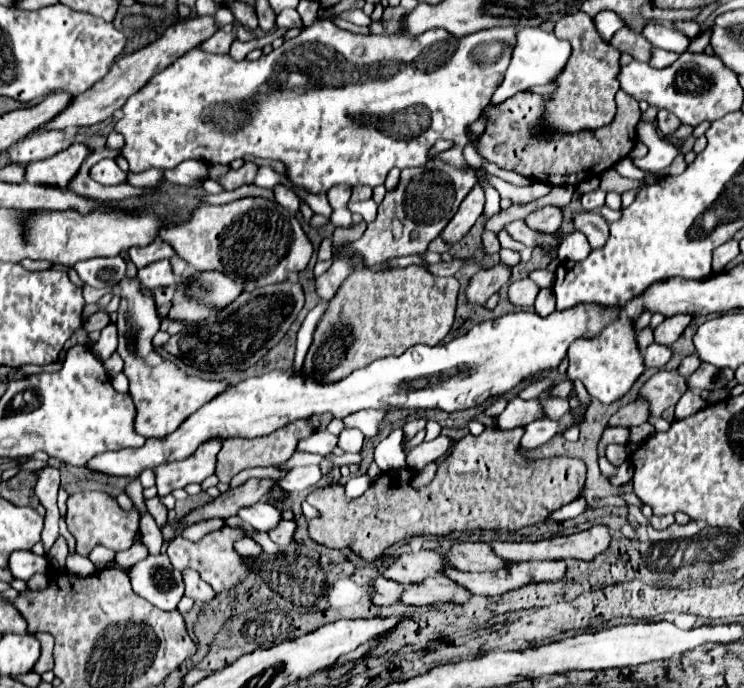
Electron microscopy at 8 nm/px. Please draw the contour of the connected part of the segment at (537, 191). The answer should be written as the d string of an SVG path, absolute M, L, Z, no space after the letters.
M489 172L483 174L483 180L485 180L487 184L491 184L503 198L505 198L505 196L511 198L513 204L537 200L537 198L549 194L551 188L553 188L551 184L543 184L543 182L533 182L533 184L529 184L529 186L515 186L515 184L507 182L507 180L501 180L501 178L497 178L497 176L489 174Z

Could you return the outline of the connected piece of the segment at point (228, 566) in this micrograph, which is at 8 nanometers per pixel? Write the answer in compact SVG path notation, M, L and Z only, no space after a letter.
M221 528L221 530L215 530L211 534L207 534L201 542L189 542L185 540L183 536L177 536L173 542L169 542L169 548L167 548L167 556L171 560L171 564L177 568L177 570L195 570L199 572L199 576L211 584L211 588L215 592L225 592L225 590L231 590L235 586L239 586L243 580L247 580L247 576L253 572L253 564L249 558L243 558L237 550L235 550L235 542L245 538L245 532L239 530L239 528Z

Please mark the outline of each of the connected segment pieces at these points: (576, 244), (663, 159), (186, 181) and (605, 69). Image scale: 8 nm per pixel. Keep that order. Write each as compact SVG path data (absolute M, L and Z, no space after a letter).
M575 231L573 234L569 234L563 240L563 244L559 246L559 260L565 260L567 258L567 260L579 262L579 260L587 258L589 252L591 252L589 240L581 232Z
M639 124L639 140L649 148L649 154L641 160L633 160L635 166L639 166L645 172L661 172L665 168L669 168L673 164L673 160L677 158L679 150L675 146L671 146L665 138L661 138L657 134L655 124Z
M187 160L183 162L181 166L177 166L175 170L163 170L163 176L165 180L173 182L173 184L181 184L181 186L195 186L193 182L197 182L195 178L203 174L207 176L207 170L205 170L205 162L199 162L199 160Z
M575 12L565 16L555 26L555 36L565 38L573 46L571 60L567 68L559 74L557 90L547 94L547 128L551 132L575 132L575 130L595 130L613 120L616 114L615 92L619 90L619 50L605 42L595 30L595 22L585 12Z

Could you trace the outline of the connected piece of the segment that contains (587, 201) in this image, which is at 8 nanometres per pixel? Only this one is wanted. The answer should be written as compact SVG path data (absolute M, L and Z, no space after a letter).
M593 190L593 192L587 192L583 198L581 198L581 204L587 212L593 212L593 210L599 210L605 206L605 192L603 190Z

